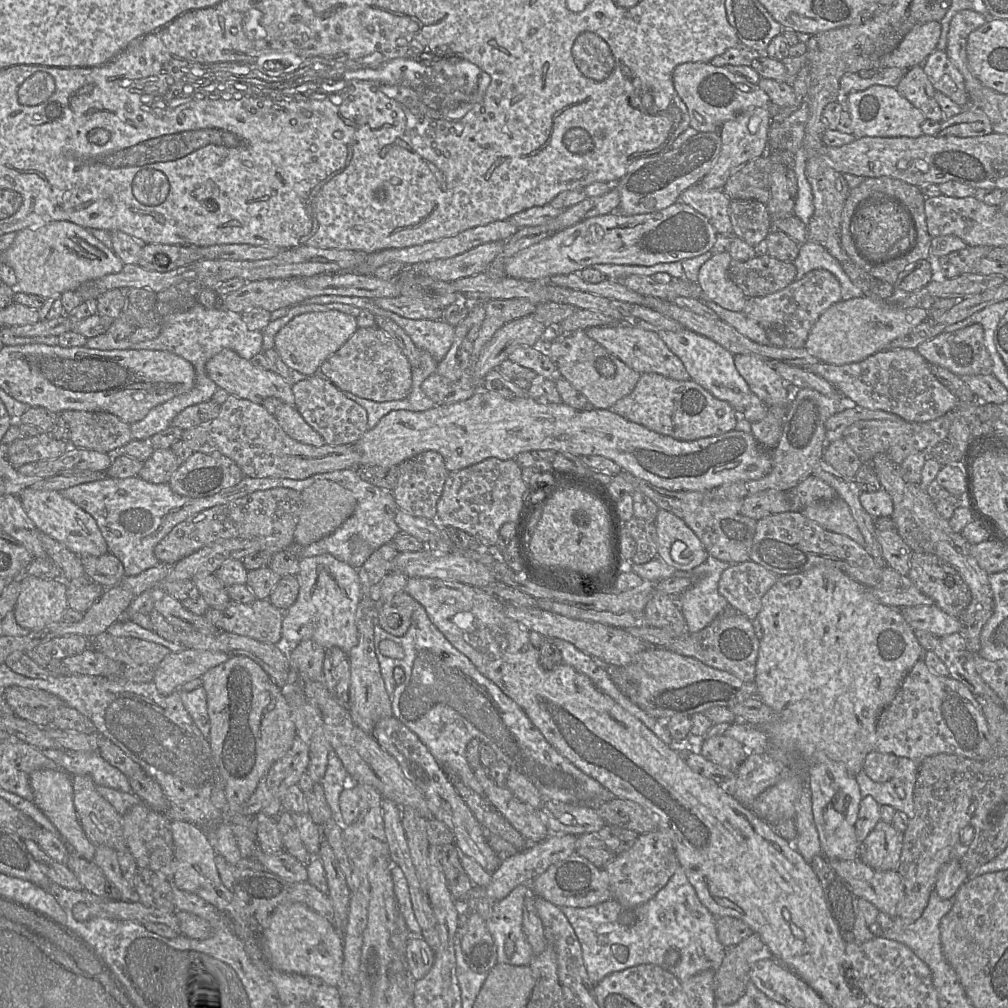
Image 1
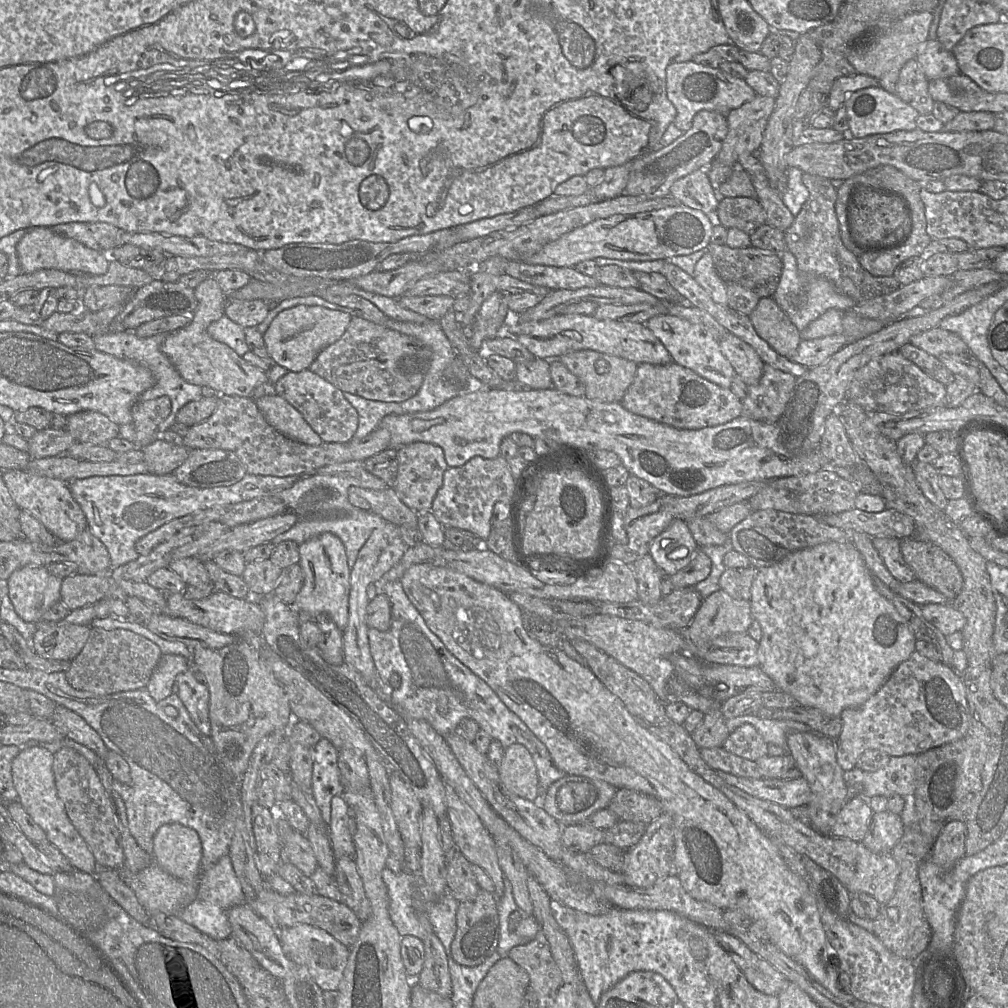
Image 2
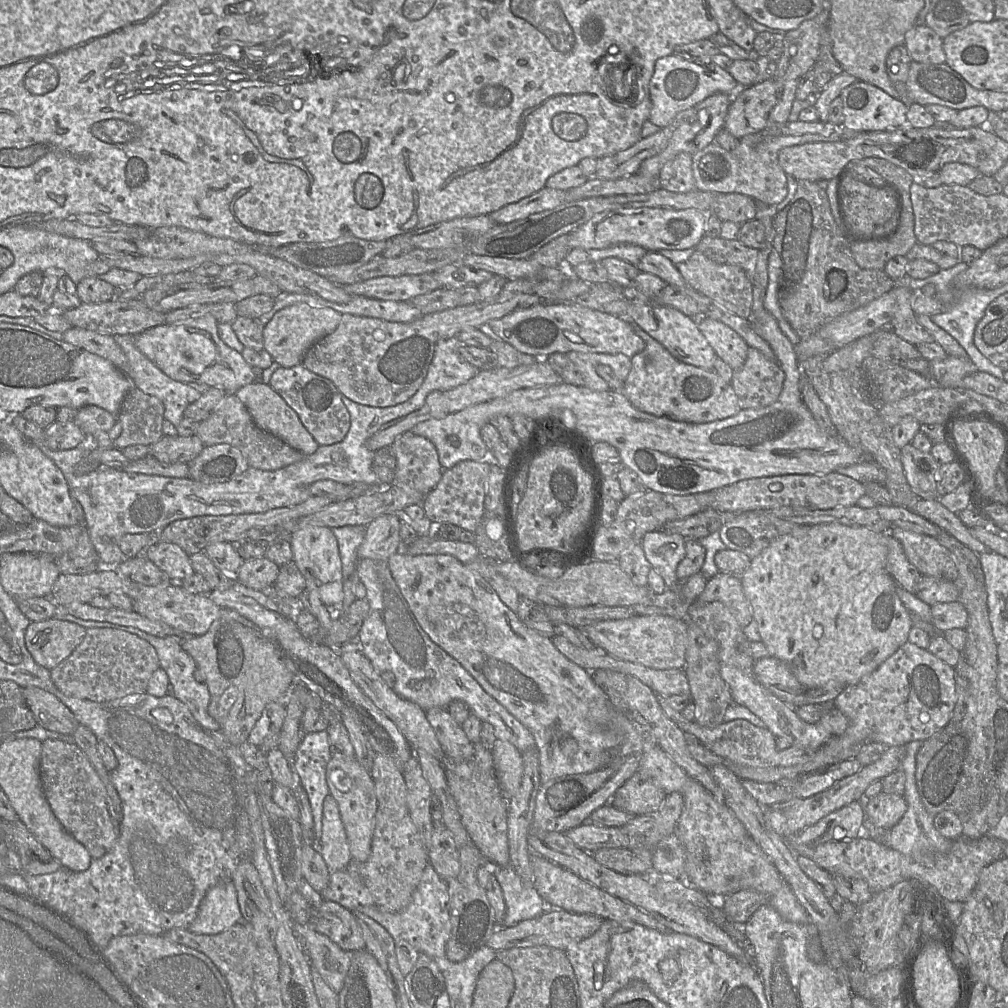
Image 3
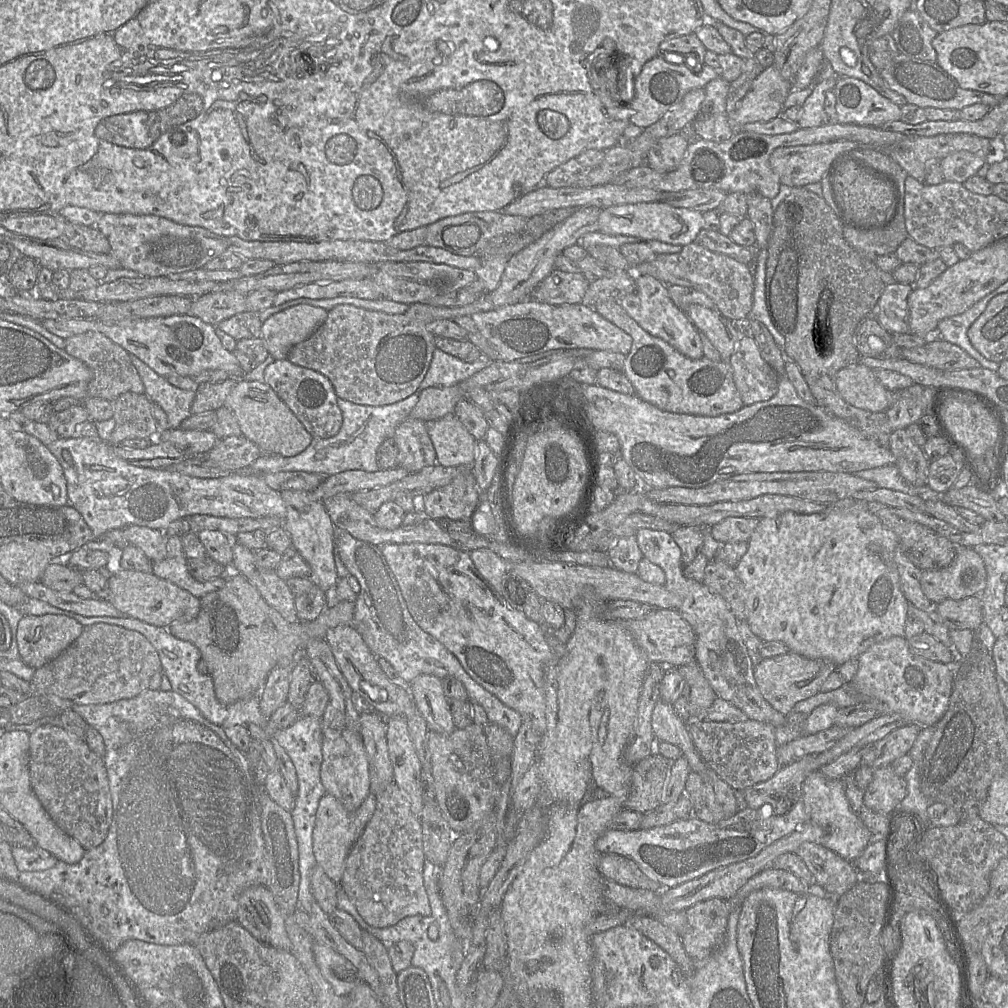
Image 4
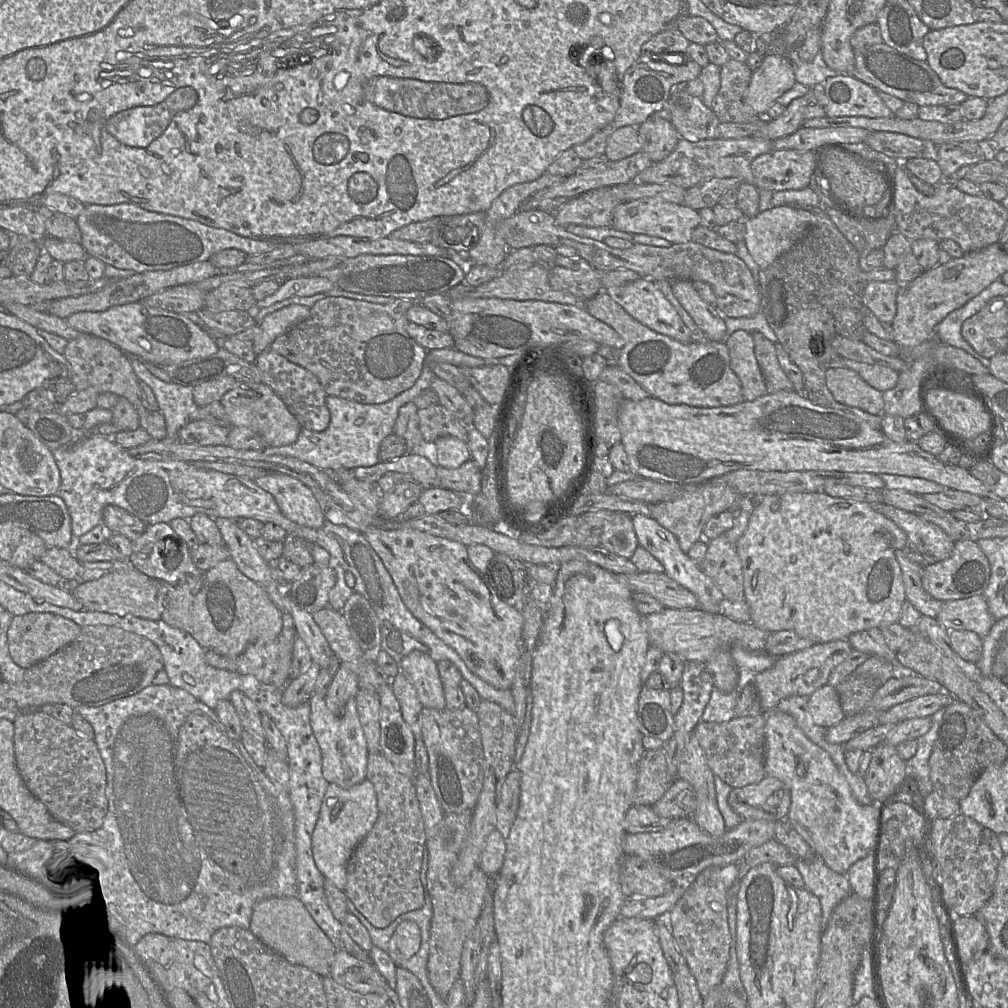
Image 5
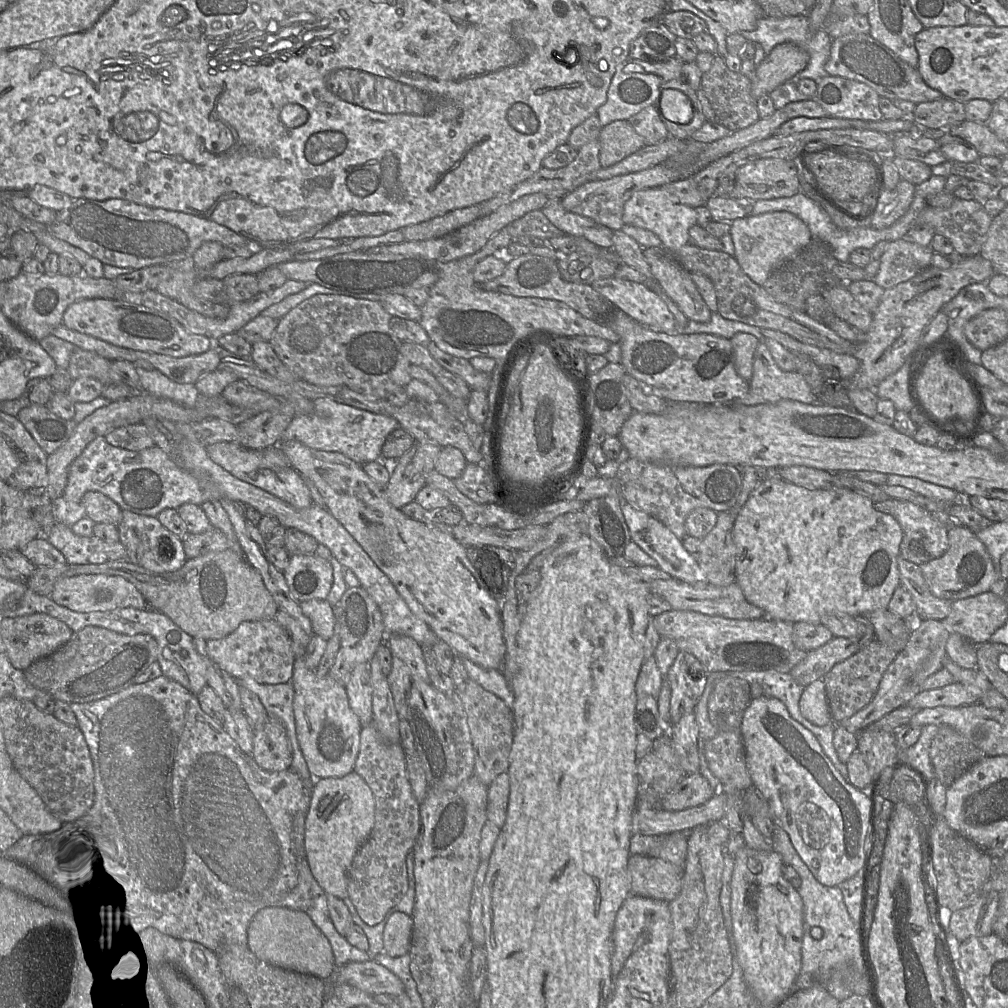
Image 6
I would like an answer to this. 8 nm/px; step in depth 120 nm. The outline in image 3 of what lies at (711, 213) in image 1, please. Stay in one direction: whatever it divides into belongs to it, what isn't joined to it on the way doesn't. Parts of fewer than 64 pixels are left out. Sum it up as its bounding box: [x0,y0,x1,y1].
[659,153,698,193]

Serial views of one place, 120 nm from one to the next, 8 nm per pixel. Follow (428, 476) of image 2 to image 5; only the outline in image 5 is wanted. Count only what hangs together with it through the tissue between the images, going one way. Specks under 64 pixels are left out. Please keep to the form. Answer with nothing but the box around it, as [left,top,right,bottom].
[393,401,429,457]

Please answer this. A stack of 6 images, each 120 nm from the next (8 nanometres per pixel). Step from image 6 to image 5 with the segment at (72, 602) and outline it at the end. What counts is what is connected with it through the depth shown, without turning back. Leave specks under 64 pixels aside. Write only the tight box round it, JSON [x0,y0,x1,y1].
[72,560,163,620]

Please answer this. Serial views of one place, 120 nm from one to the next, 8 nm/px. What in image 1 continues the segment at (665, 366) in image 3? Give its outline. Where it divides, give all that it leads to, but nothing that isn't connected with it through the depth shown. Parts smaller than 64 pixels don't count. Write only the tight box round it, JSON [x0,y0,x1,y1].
[610,373,739,441]

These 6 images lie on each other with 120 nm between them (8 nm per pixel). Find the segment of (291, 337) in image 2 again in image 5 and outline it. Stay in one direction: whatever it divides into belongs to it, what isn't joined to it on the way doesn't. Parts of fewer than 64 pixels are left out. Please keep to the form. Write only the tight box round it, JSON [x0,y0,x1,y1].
[260,304,309,344]

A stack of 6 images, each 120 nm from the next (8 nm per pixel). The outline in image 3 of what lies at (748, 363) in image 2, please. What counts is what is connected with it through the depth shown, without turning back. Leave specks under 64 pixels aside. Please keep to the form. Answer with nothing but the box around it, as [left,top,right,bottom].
[691,316,749,370]

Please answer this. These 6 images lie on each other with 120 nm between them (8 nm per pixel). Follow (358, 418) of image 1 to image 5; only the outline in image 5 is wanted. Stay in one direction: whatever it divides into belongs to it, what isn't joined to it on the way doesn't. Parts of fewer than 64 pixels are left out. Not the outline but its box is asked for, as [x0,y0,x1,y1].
[254,349,330,432]

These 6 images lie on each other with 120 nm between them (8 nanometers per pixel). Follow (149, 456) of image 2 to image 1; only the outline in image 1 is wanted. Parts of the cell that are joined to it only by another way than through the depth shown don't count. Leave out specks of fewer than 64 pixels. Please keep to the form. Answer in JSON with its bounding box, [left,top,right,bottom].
[138,449,181,484]

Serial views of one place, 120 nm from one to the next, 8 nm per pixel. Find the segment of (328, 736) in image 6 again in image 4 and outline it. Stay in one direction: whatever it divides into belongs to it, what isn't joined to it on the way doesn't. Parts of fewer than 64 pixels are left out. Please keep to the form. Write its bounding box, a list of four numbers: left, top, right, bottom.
[321,728,370,811]

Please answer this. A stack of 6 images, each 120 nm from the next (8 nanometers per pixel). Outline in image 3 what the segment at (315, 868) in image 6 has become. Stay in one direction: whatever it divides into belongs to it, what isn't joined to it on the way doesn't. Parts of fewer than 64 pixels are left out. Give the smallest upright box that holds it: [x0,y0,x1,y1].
[318,794,352,873]

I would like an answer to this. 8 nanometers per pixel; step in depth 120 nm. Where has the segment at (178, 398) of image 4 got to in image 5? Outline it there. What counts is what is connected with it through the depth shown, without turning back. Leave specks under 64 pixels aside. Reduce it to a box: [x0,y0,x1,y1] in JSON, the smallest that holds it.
[131,357,198,439]

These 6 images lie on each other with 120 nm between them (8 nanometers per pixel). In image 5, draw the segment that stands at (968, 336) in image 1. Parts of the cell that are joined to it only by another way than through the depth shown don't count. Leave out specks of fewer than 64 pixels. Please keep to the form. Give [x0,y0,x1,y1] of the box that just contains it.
[863,280,900,324]

